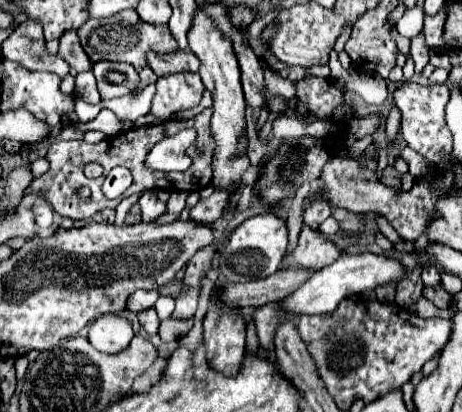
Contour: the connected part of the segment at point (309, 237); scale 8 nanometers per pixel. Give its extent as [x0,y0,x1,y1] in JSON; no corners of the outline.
[281,225,341,269]

